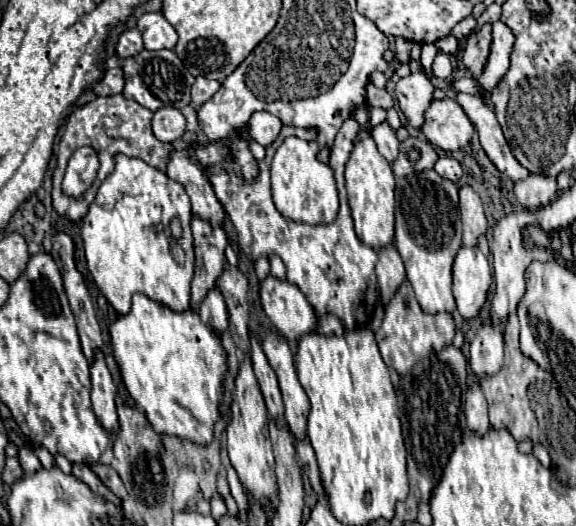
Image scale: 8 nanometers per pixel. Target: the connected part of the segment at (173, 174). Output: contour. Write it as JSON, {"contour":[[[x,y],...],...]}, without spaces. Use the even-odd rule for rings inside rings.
{"contour":[[[178,146],[170,152],[166,176],[182,184],[186,190],[186,196],[190,198],[192,212],[208,220],[212,226],[222,226],[224,222],[224,210],[218,202],[208,178],[202,174],[200,166],[192,160],[190,150],[186,146]]]}

